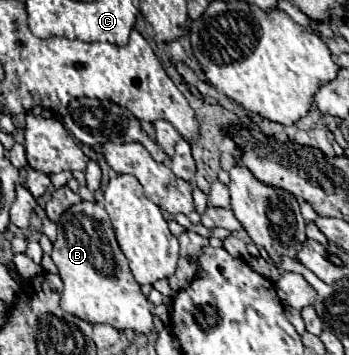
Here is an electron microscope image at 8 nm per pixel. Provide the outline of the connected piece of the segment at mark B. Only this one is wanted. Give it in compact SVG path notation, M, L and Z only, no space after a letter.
M80 202L70 206L58 220L58 236L52 250L52 260L58 266L58 274L64 280L64 292L60 306L62 310L90 322L110 324L118 330L150 332L152 314L150 302L140 292L128 268L128 260L122 254L108 212L96 202Z

